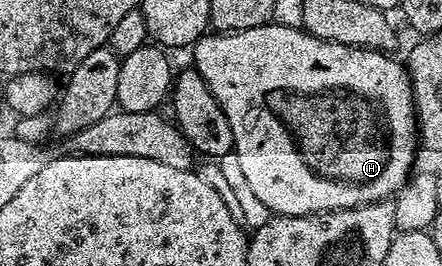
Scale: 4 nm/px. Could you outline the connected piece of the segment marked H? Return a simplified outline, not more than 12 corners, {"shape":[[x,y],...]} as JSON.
{"shape":[[192,47],[274,215],[389,200],[420,151],[386,51]]}

